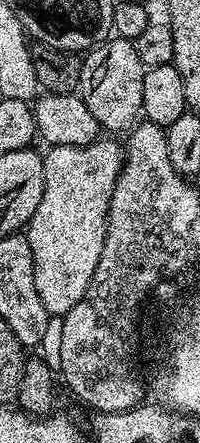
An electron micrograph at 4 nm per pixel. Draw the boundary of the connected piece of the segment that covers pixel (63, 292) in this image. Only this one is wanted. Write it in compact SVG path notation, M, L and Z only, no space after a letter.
M101 136L84 146L52 146L43 154L45 188L37 212L25 227L25 236L33 252L37 296L52 316L67 314L85 296L97 260L101 260L107 213L125 153L124 147L111 138Z

